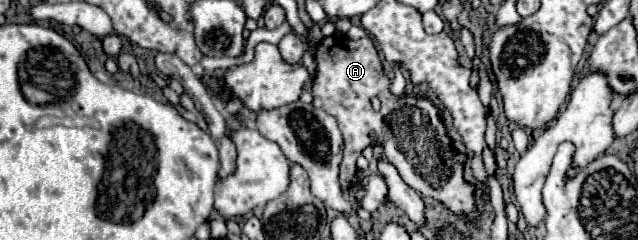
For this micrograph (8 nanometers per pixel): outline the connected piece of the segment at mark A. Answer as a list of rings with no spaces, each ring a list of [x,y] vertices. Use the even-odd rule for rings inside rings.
[[[346,35],[324,37],[314,53],[316,59],[316,79],[312,85],[314,107],[324,109],[336,117],[342,137],[344,137],[344,159],[340,163],[340,187],[348,187],[356,181],[356,159],[366,147],[382,145],[382,155],[398,169],[400,177],[418,193],[444,203],[454,215],[468,215],[478,219],[480,211],[476,207],[476,185],[464,179],[466,155],[454,149],[454,141],[448,137],[446,123],[440,109],[420,95],[394,95],[390,91],[390,77],[380,65],[380,55],[370,37],[352,41]],[[370,97],[382,101],[382,109],[374,111]]]

